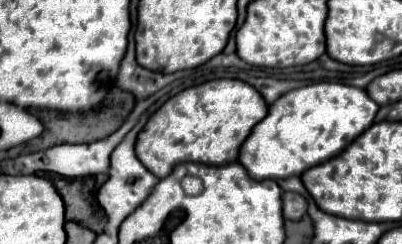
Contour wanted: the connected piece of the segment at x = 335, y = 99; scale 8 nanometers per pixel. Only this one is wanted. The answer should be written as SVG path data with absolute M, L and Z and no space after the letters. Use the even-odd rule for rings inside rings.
M317 82L295 88L277 98L269 106L267 116L253 126L241 146L239 162L245 166L247 174L257 180L301 176L307 168L317 166L345 150L353 138L373 124L377 110L379 106L369 98L369 94L365 94L363 88L339 82Z

